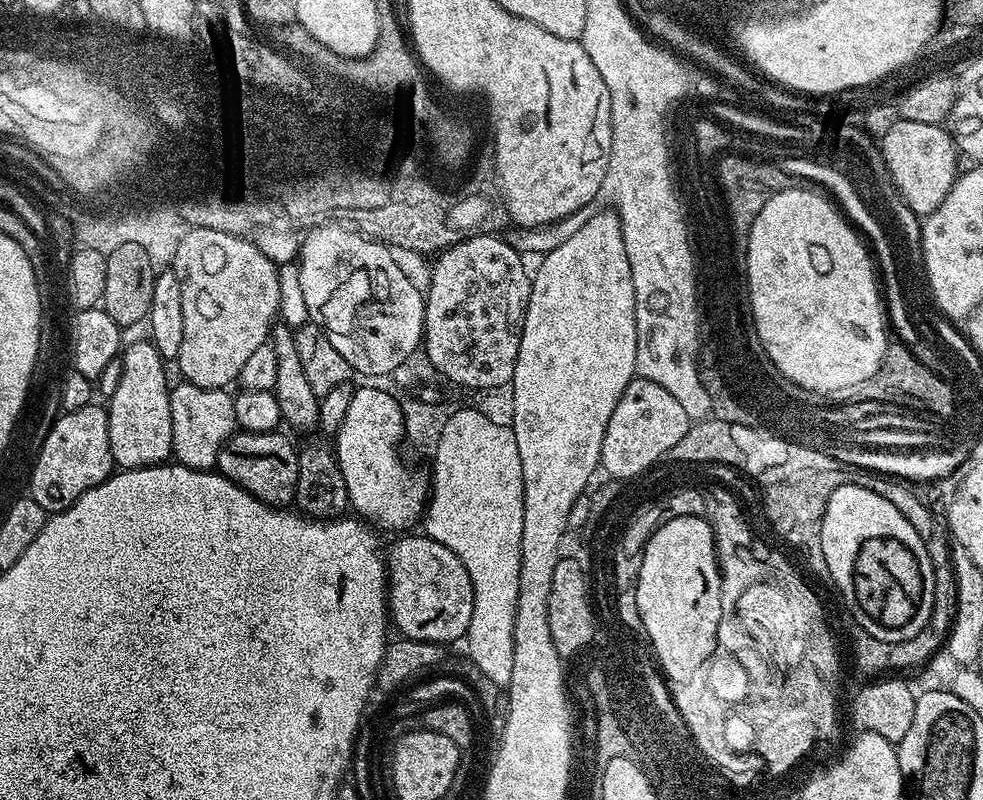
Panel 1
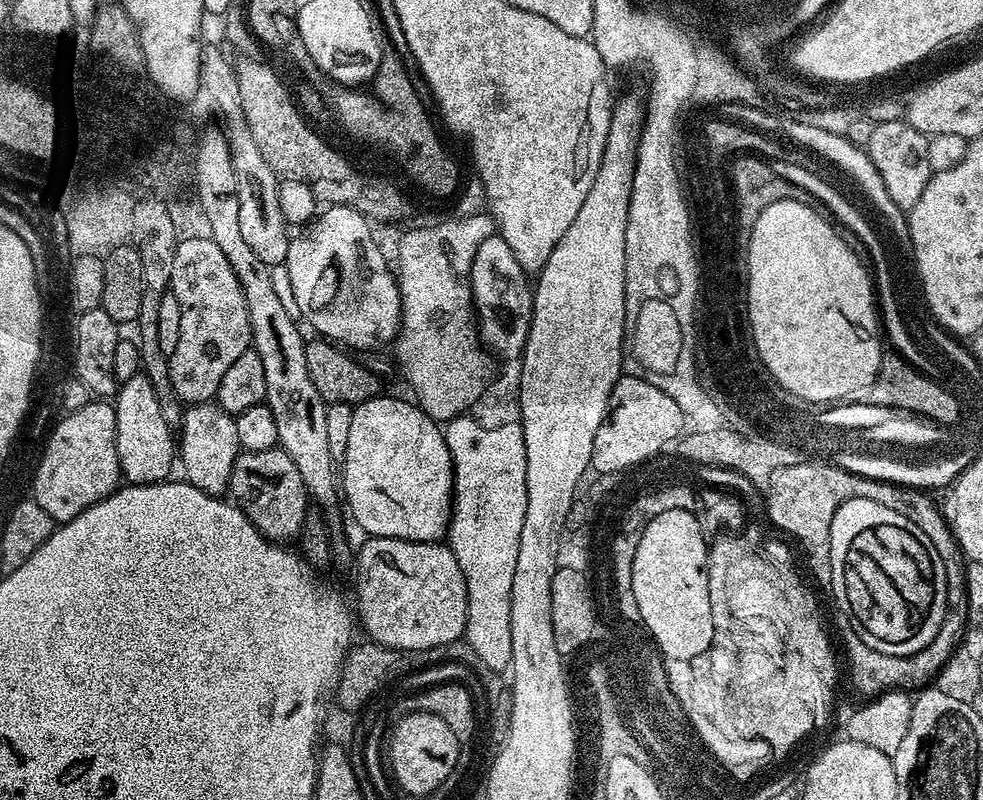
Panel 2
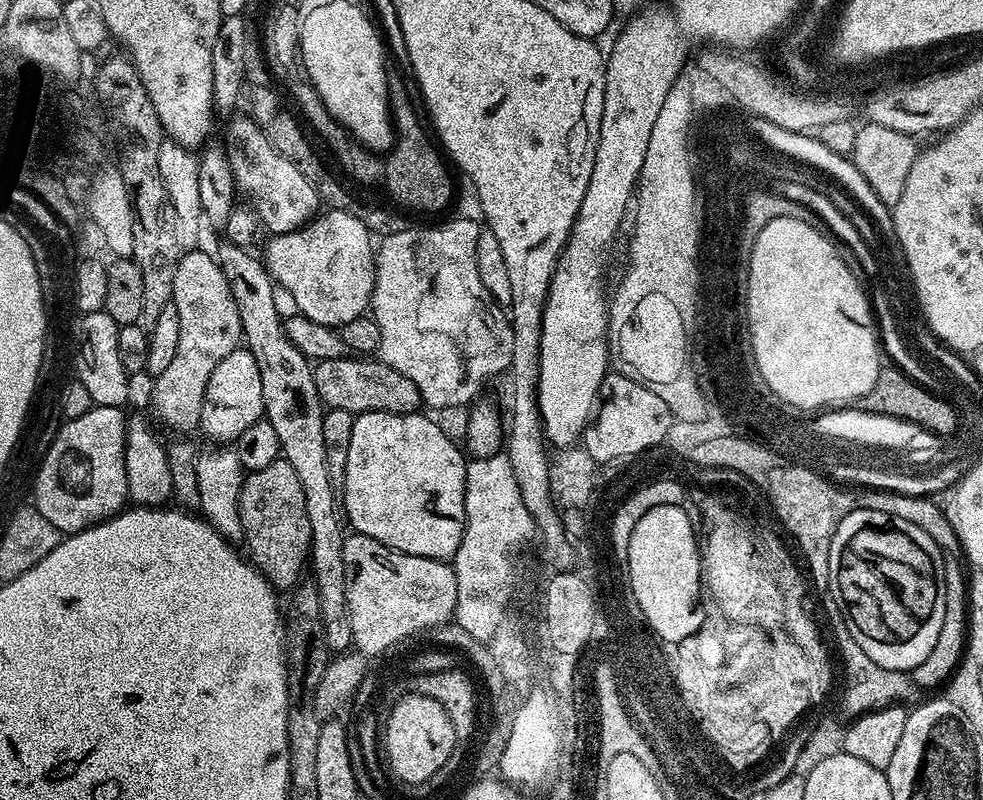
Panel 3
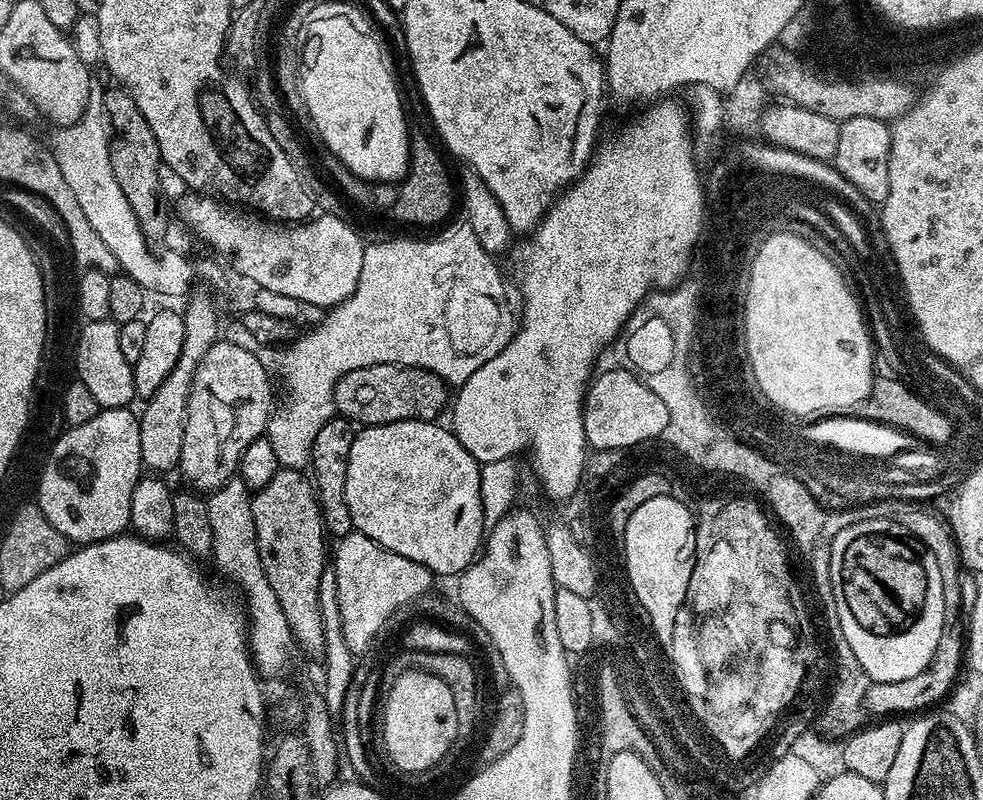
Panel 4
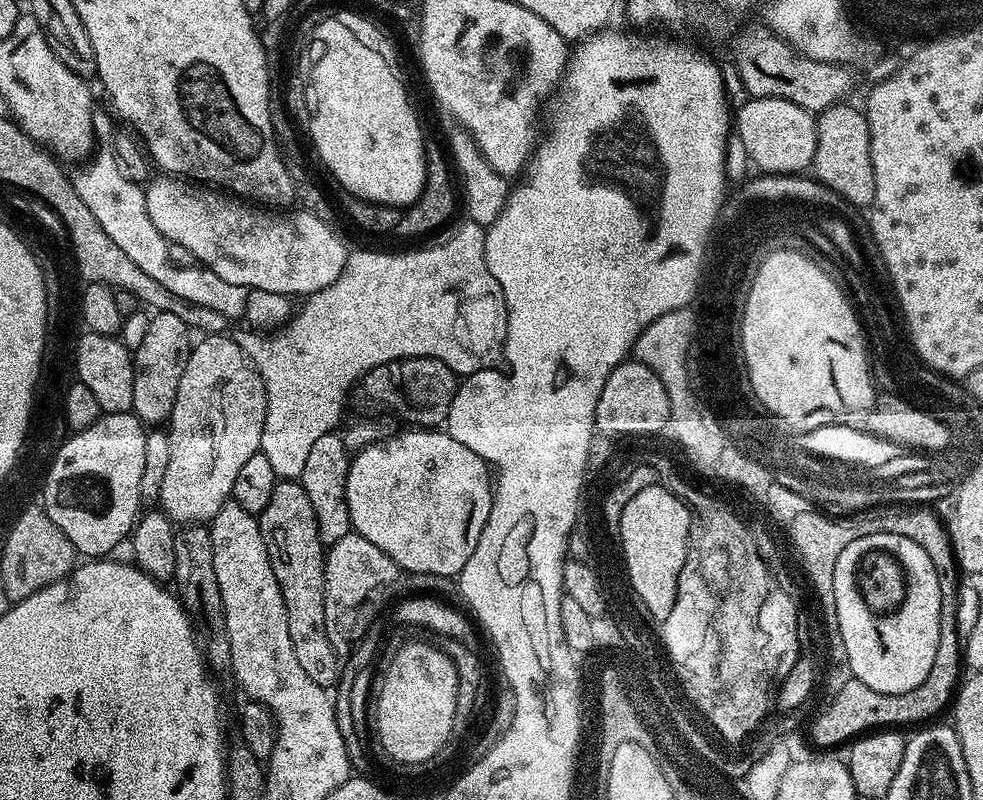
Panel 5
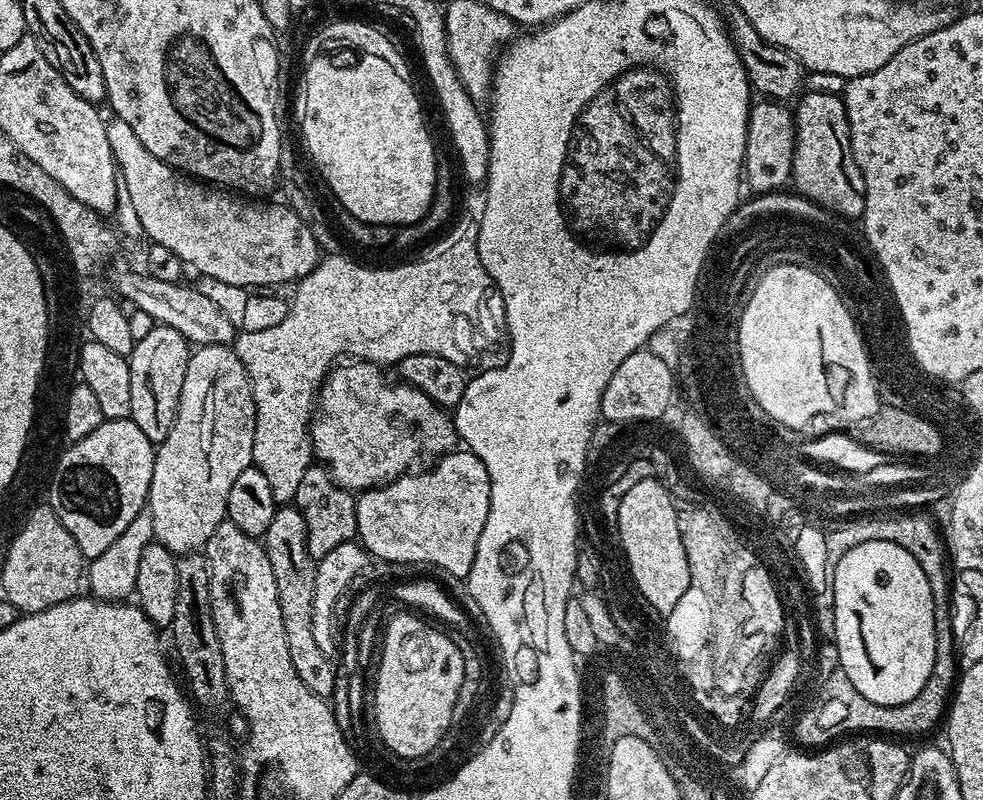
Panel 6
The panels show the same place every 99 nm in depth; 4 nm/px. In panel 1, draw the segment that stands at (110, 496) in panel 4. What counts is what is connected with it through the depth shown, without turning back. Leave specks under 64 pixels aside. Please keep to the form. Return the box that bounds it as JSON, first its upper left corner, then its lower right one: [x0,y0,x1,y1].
[34,402,114,514]

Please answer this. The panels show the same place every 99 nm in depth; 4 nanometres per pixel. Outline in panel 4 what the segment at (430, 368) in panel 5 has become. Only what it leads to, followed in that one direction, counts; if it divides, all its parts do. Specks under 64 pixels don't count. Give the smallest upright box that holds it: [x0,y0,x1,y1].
[334,364,450,426]

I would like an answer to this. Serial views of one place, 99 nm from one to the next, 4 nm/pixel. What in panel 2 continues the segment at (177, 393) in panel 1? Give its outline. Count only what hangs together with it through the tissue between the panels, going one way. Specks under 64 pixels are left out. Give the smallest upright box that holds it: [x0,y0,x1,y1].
[178,402,241,497]

